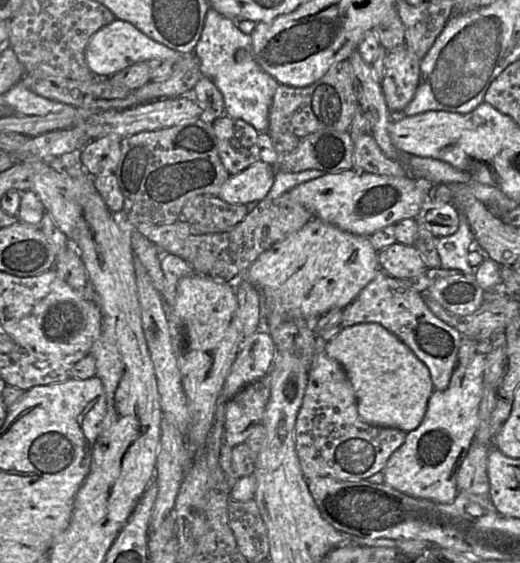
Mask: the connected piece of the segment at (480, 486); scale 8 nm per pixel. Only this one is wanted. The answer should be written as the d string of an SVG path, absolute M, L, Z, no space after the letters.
M476 434L469 451L457 471L458 492L489 498L490 484L487 472L487 457L490 445L481 444Z

